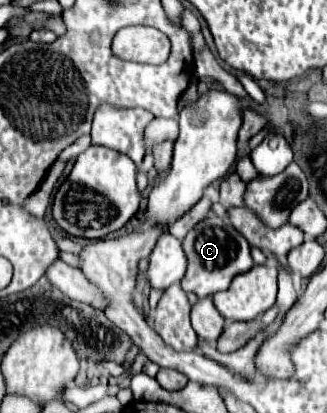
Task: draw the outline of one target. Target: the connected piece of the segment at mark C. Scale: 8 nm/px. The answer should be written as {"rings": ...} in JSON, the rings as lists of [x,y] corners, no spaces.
{"rings":[[[211,214],[209,220],[197,224],[197,228],[193,228],[193,232],[189,232],[189,236],[185,236],[183,244],[185,244],[189,268],[181,280],[181,286],[185,292],[195,292],[199,298],[211,296],[215,292],[229,288],[231,280],[237,274],[249,272],[253,268],[251,246],[245,240],[245,236],[239,234],[229,222],[217,218],[215,214]]]}

